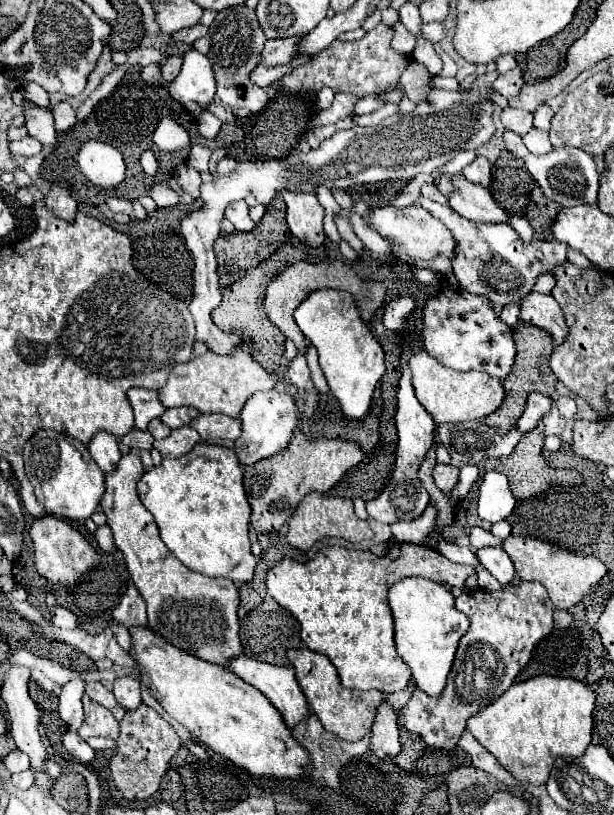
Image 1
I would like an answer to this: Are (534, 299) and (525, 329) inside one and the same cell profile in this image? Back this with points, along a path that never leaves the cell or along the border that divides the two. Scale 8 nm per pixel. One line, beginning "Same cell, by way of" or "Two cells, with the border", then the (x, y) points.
Two cells, with the border (519, 321), (531, 323), (536, 327), (548, 331), (548, 333), (550, 333), (551, 335), (551, 338), (554, 340), (555, 346)

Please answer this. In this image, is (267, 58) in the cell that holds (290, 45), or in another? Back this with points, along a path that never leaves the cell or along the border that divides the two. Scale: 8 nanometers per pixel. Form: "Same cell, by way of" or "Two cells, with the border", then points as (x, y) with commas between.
Same cell, by way of (279, 54)

